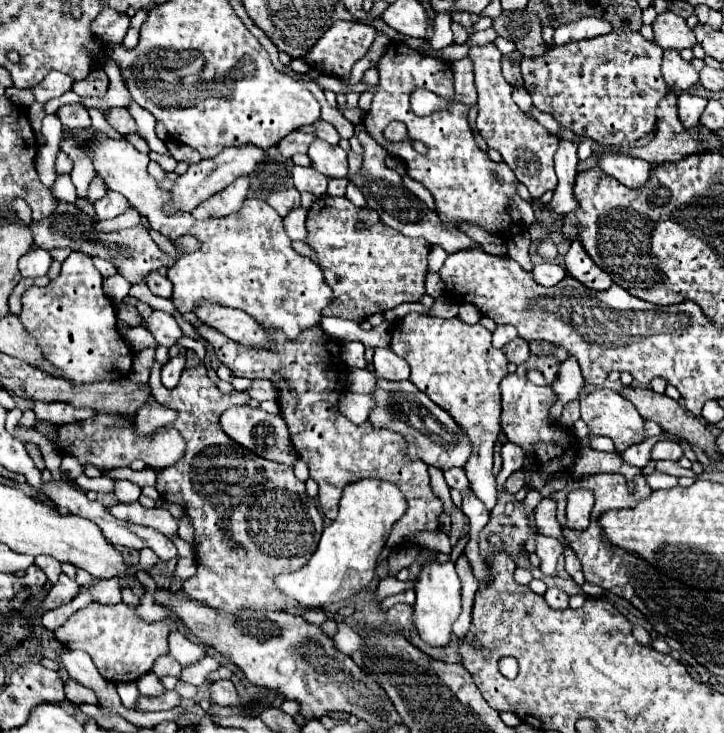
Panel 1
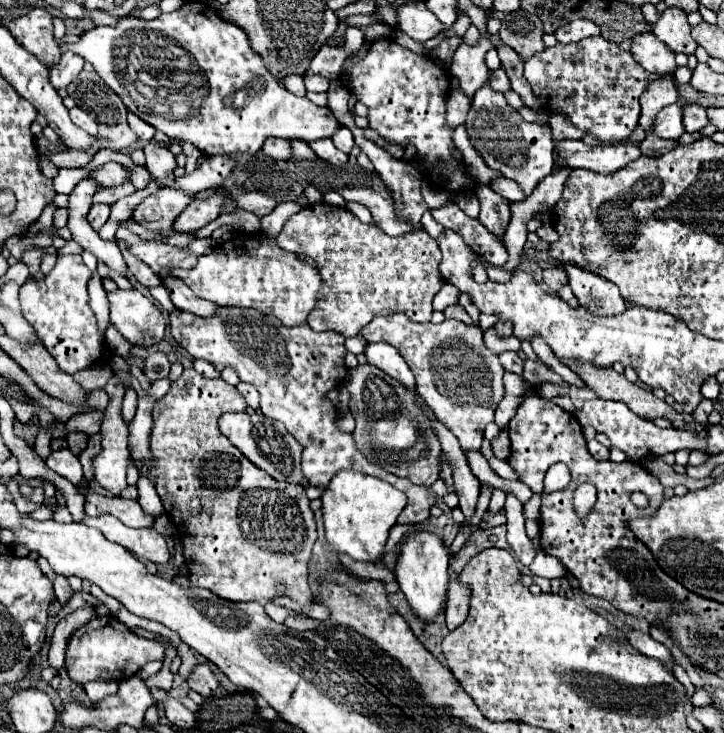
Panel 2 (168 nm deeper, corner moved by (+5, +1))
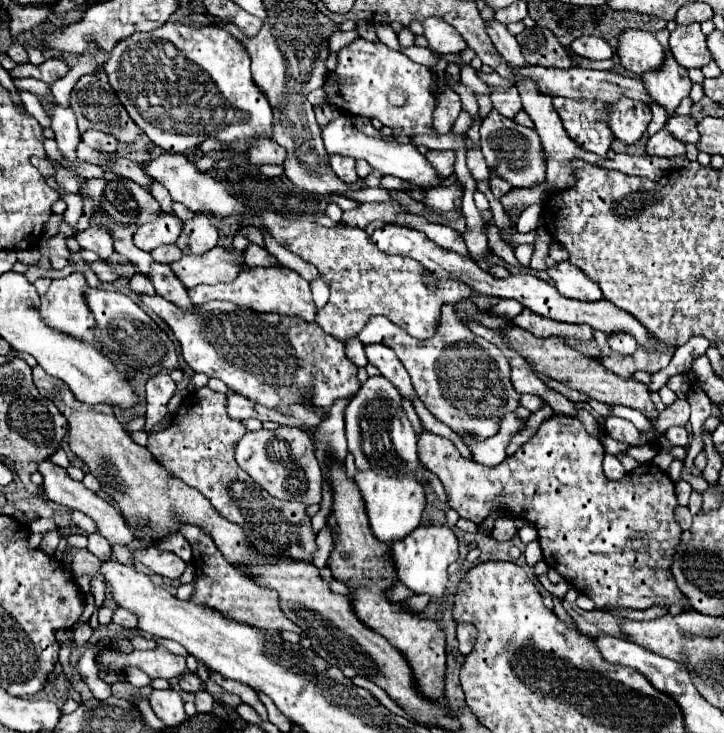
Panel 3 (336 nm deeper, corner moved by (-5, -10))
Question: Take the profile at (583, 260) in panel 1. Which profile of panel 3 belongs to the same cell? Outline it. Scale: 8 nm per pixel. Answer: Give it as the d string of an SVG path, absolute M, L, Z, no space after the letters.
M620 332L620 334L608 334L606 338L608 338L608 346L610 346L612 350L630 354L630 352L634 352L634 348L636 348L636 338L634 338L632 334Z

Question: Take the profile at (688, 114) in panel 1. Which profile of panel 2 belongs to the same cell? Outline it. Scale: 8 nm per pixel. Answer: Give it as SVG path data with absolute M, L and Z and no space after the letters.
M674 103L674 105L664 107L656 115L656 121L652 125L652 133L656 133L656 137L660 137L660 139L678 139L684 133L682 105Z

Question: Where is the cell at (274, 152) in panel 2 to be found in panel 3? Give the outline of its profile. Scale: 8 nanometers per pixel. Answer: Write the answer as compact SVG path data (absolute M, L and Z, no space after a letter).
M262 140L262 144L258 144L258 148L254 148L254 152L250 152L250 162L252 164L278 164L282 166L286 160L286 150L276 144L274 140Z

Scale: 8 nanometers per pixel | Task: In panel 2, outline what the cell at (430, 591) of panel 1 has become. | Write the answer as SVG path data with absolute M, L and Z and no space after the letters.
M416 531L404 539L398 551L396 559L396 579L400 583L400 589L404 591L408 603L416 611L416 615L424 621L432 621L444 599L446 599L446 587L448 587L448 549L442 543L442 539L430 531Z

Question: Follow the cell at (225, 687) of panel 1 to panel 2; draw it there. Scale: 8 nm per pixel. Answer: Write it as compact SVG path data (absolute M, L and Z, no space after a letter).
M196 665L186 681L188 681L190 689L194 689L196 693L200 693L202 697L212 697L214 691L218 689L218 679L208 669L208 665Z

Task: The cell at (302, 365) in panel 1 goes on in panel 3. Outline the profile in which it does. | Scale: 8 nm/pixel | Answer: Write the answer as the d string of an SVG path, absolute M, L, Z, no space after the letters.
M140 296L142 302L152 310L156 312L174 332L174 336L178 338L180 342L180 348L182 348L182 358L186 360L186 364L194 370L194 372L204 372L208 374L210 378L220 378L226 386L230 386L234 392L246 396L248 400L252 402L258 402L270 410L278 410L278 412L286 412L292 404L304 404L304 402L310 402L314 406L332 406L336 400L340 398L350 398L352 392L358 392L360 388L360 380L356 376L356 366L352 360L346 358L346 346L340 342L340 340L334 340L332 336L326 336L326 332L322 332L322 328L318 328L316 322L306 322L302 318L296 318L296 316L282 316L282 314L258 314L258 312L250 312L246 308L238 308L236 304L230 304L230 302L208 302L204 306L198 306L196 312L186 312L174 304L170 304L168 300L164 300L162 296Z

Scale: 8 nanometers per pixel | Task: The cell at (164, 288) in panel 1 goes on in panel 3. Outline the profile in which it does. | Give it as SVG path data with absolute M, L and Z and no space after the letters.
M106 172L102 178L90 180L86 192L90 192L90 196L86 196L86 200L84 200L84 214L92 216L90 226L106 228L114 236L116 252L120 256L124 256L128 262L132 262L138 268L138 272L142 272L146 276L150 266L154 264L154 258L150 254L142 252L140 248L134 248L132 234L136 232L136 228L140 224L148 222L150 216L156 216L160 212L160 204L154 200L154 196L146 188L142 188L140 184L136 184L128 178L122 178L114 172Z

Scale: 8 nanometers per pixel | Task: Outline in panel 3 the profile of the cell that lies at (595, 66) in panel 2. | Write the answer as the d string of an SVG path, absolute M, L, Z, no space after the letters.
M622 96L620 102L608 104L608 128L614 138L624 144L634 144L646 132L652 112L646 104Z

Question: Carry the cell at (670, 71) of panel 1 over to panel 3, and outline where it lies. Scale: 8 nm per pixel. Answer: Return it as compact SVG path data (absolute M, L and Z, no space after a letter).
M630 30L618 40L618 58L626 70L642 76L646 72L660 70L666 60L666 52L654 34Z

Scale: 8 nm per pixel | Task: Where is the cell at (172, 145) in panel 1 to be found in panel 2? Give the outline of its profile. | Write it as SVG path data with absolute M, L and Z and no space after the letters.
M184 143L184 145L182 145L182 149L184 149L184 155L188 157L186 173L190 173L190 171L194 171L194 169L196 169L196 161L198 161L198 157L200 157L202 153L200 153L200 151L198 151L198 147L196 147L196 145L192 145L192 143Z

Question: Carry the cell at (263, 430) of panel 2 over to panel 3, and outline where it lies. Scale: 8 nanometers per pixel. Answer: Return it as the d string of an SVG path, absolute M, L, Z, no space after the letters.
M280 426L276 430L246 432L236 444L236 462L274 498L296 500L304 504L320 504L322 500L322 472L314 456L310 434L302 428Z

